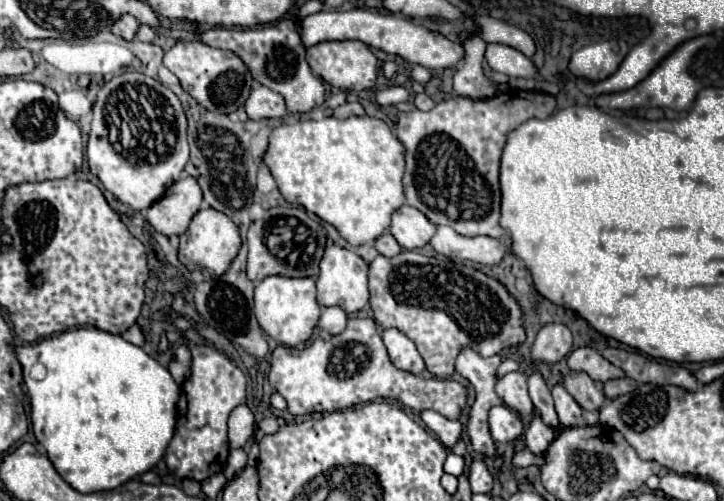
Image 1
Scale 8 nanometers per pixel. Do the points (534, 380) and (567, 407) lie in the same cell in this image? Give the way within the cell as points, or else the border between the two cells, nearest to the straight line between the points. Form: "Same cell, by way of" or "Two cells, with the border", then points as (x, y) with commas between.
Two cells, with the border (551, 386), (550, 391), (554, 400), (554, 407), (557, 411), (560, 427)

